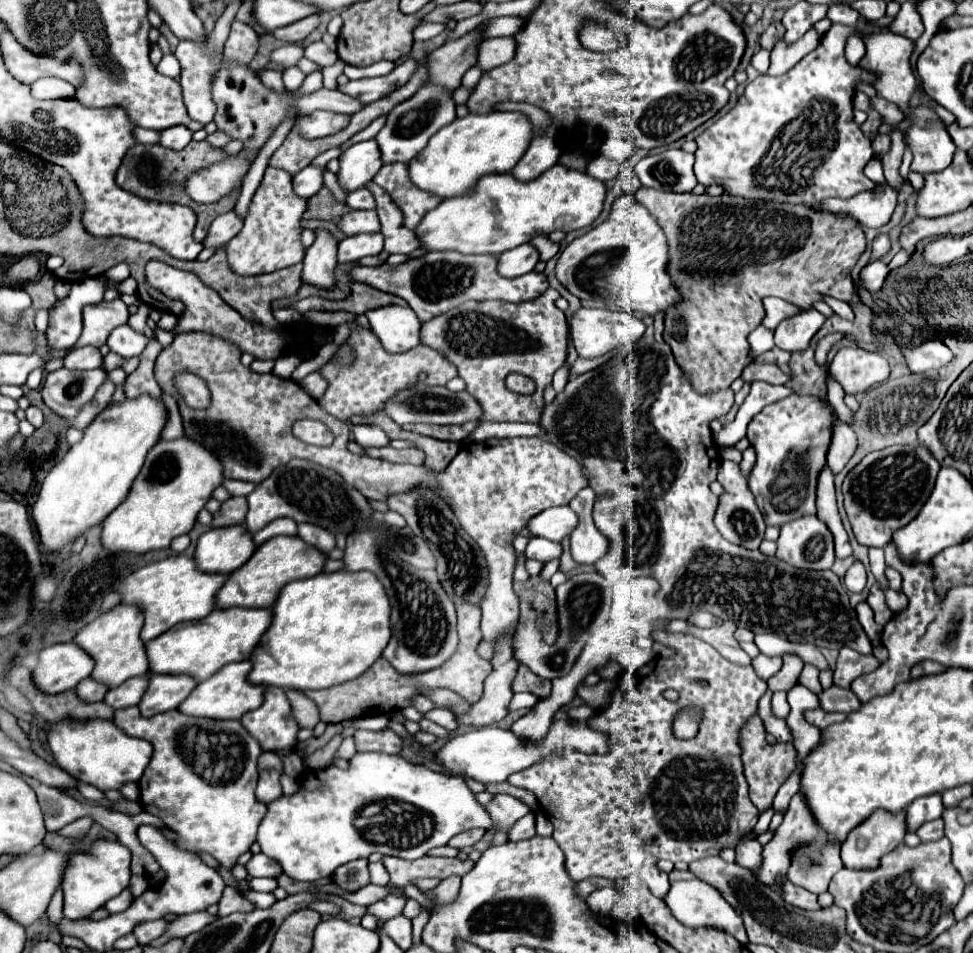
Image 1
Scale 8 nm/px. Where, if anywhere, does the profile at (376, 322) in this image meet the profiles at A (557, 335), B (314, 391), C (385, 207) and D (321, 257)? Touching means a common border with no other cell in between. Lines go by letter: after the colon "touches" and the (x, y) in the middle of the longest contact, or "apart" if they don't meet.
A: touches (420, 333)
B: apart
C: apart
D: apart

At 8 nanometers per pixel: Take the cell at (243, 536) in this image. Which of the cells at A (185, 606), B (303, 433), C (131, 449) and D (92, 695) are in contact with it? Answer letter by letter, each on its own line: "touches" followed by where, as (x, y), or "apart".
A: touches (205, 570)
B: apart
C: apart
D: apart

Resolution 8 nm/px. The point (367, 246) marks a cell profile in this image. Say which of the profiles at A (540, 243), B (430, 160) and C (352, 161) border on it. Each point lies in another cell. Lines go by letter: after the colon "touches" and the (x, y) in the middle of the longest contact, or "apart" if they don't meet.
A: apart
B: apart
C: apart

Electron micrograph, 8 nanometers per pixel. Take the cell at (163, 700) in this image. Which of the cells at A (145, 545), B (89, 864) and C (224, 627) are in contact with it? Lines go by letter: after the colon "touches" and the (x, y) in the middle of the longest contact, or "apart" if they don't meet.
A: apart
B: apart
C: touches (178, 674)

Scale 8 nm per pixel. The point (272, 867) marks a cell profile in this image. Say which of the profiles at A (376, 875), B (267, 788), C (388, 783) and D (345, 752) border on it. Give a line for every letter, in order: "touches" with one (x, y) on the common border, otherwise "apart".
A: apart
B: apart
C: touches (274, 859)
D: apart

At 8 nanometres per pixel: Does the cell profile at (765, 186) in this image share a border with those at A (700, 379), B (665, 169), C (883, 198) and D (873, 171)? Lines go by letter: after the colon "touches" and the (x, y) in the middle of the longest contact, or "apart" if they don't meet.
A: touches (771, 199)
B: touches (693, 171)
C: touches (846, 198)
D: touches (866, 174)

